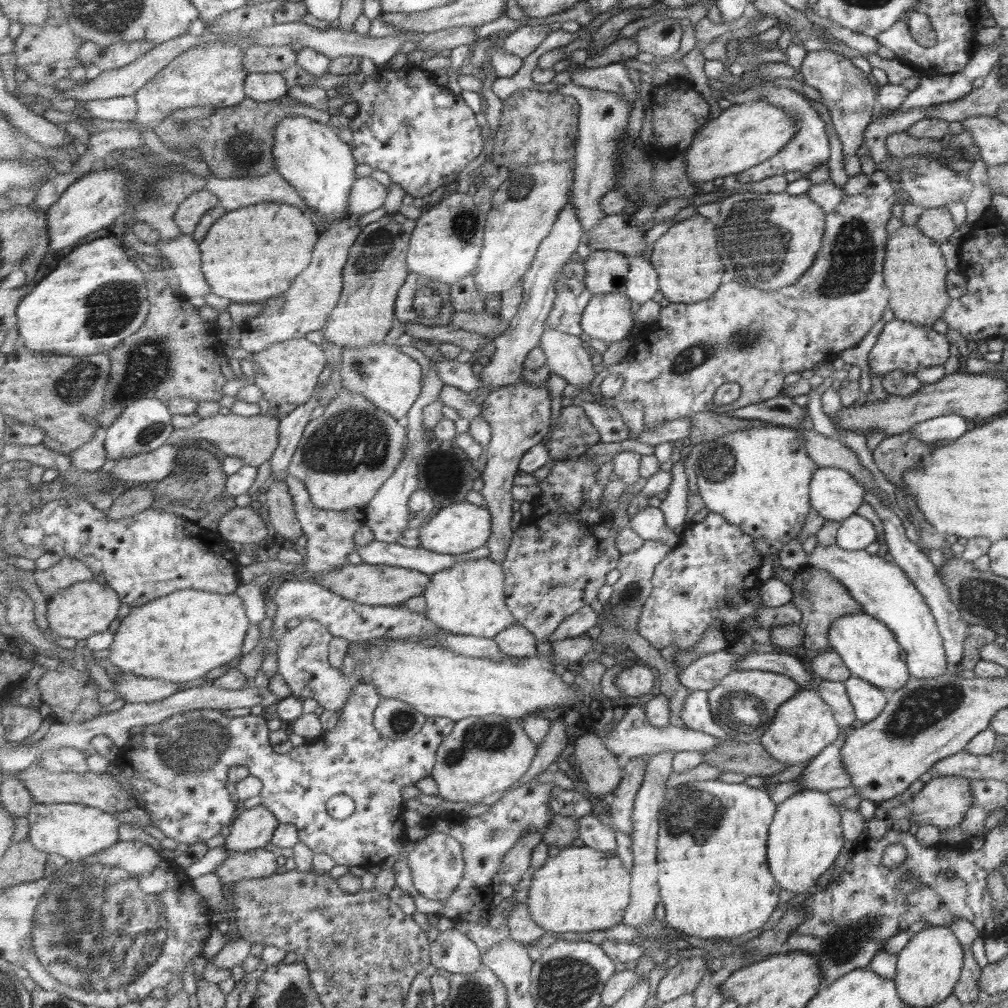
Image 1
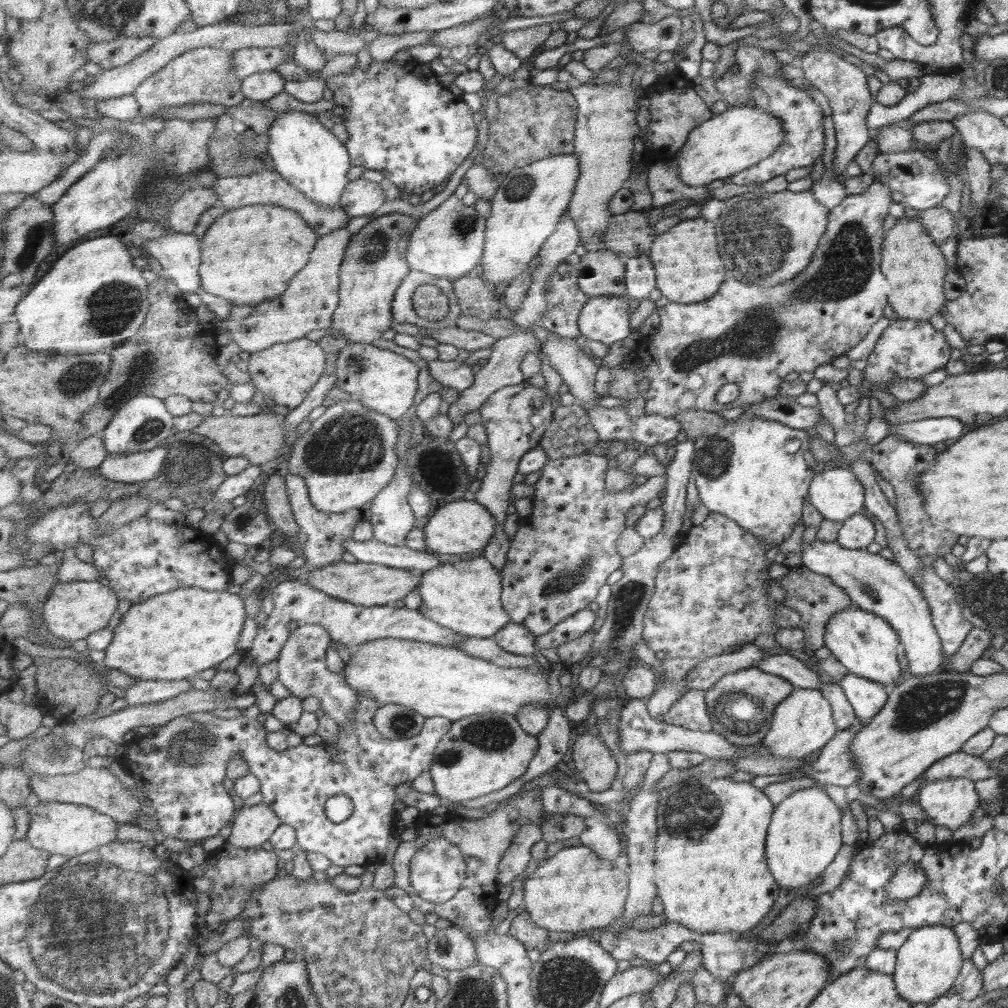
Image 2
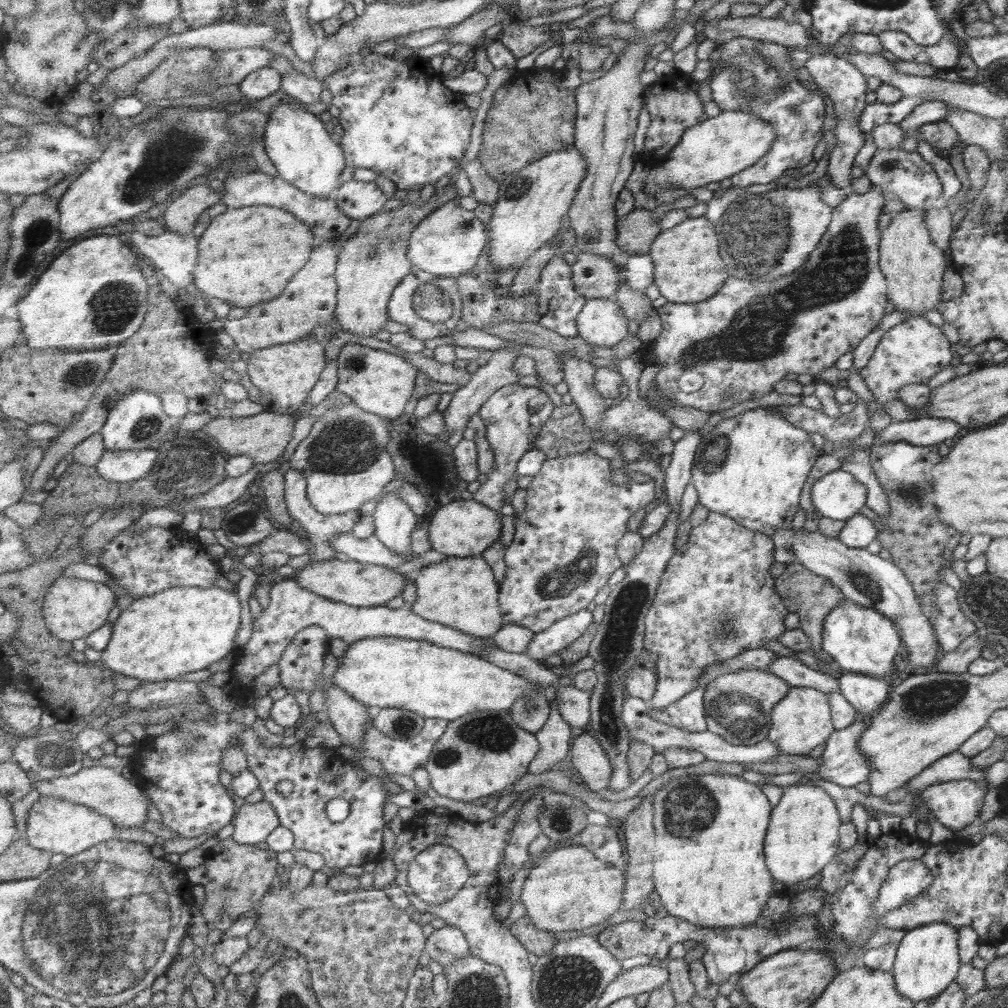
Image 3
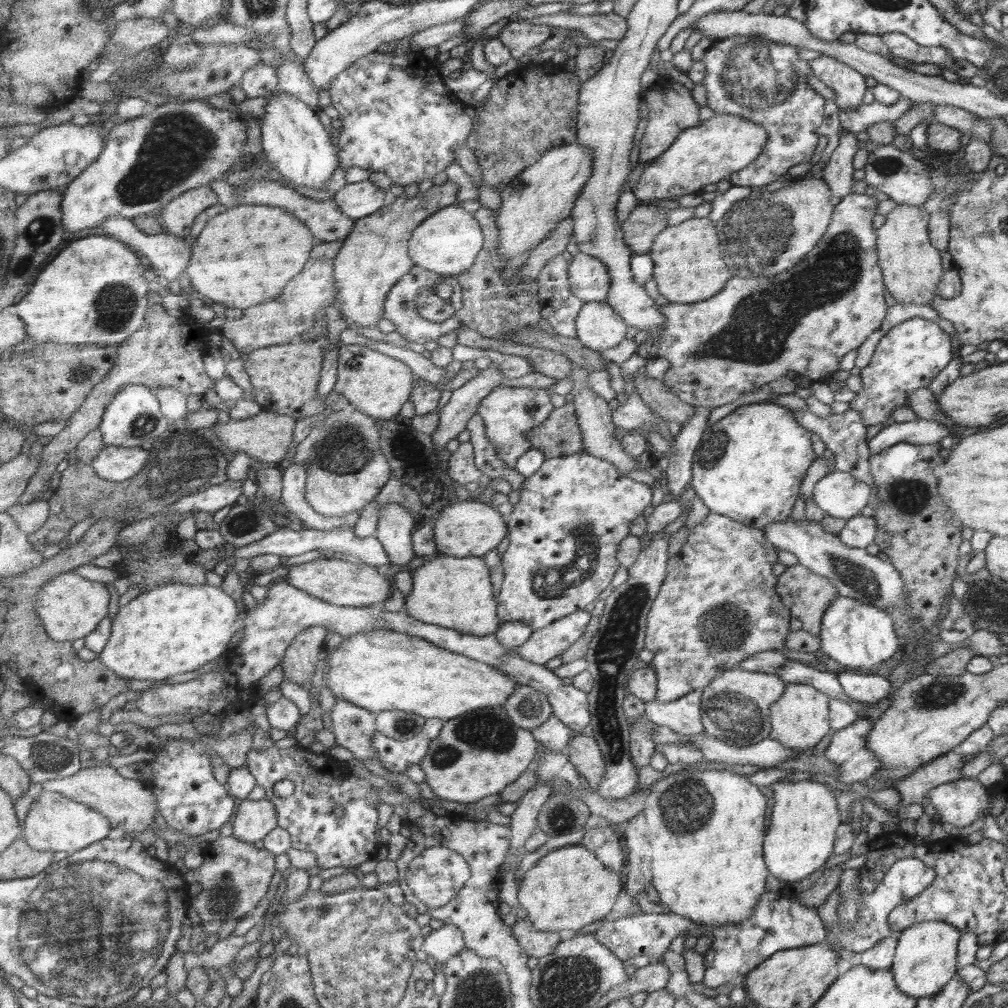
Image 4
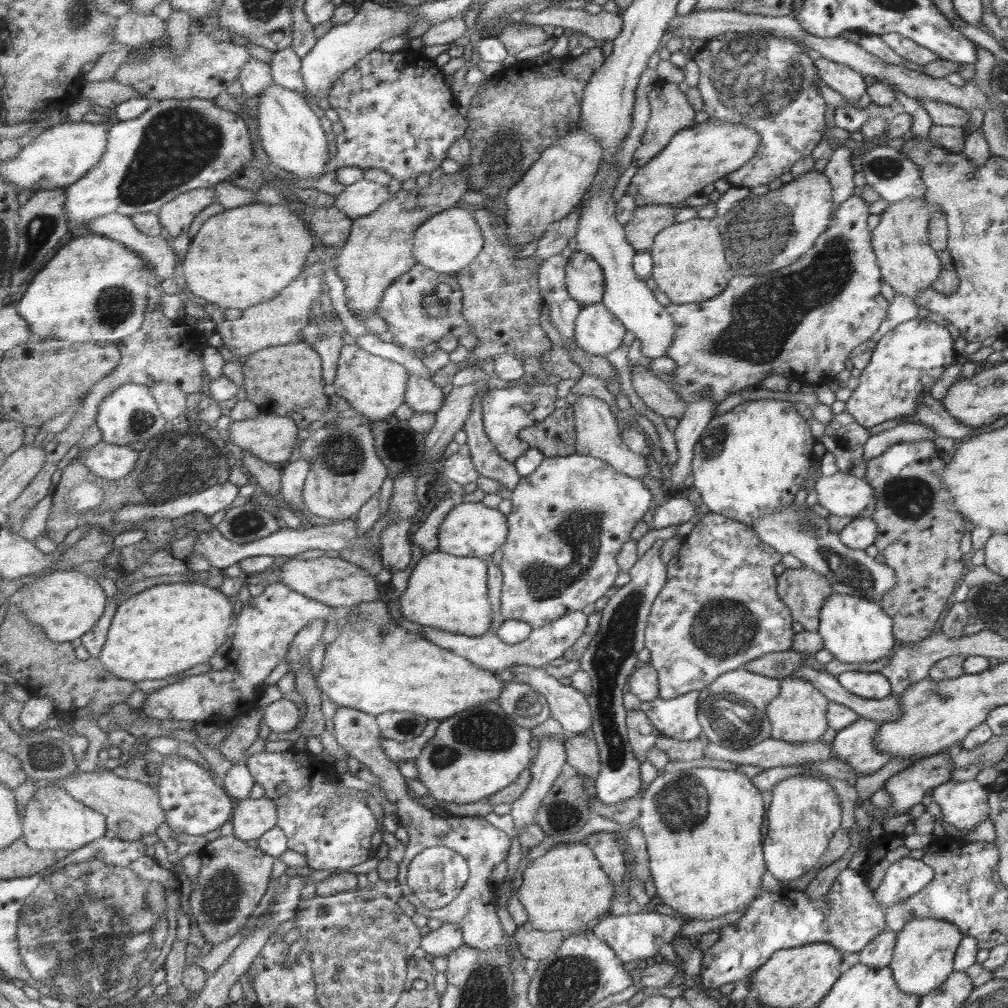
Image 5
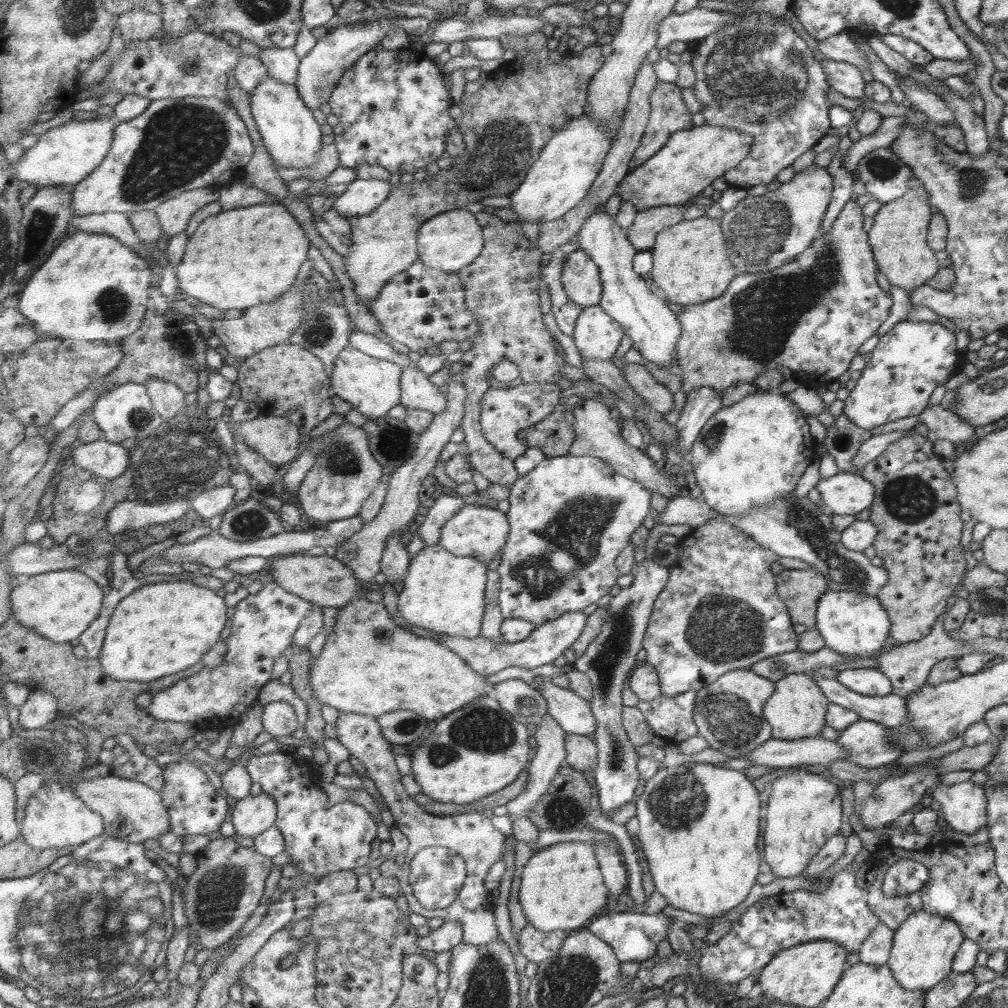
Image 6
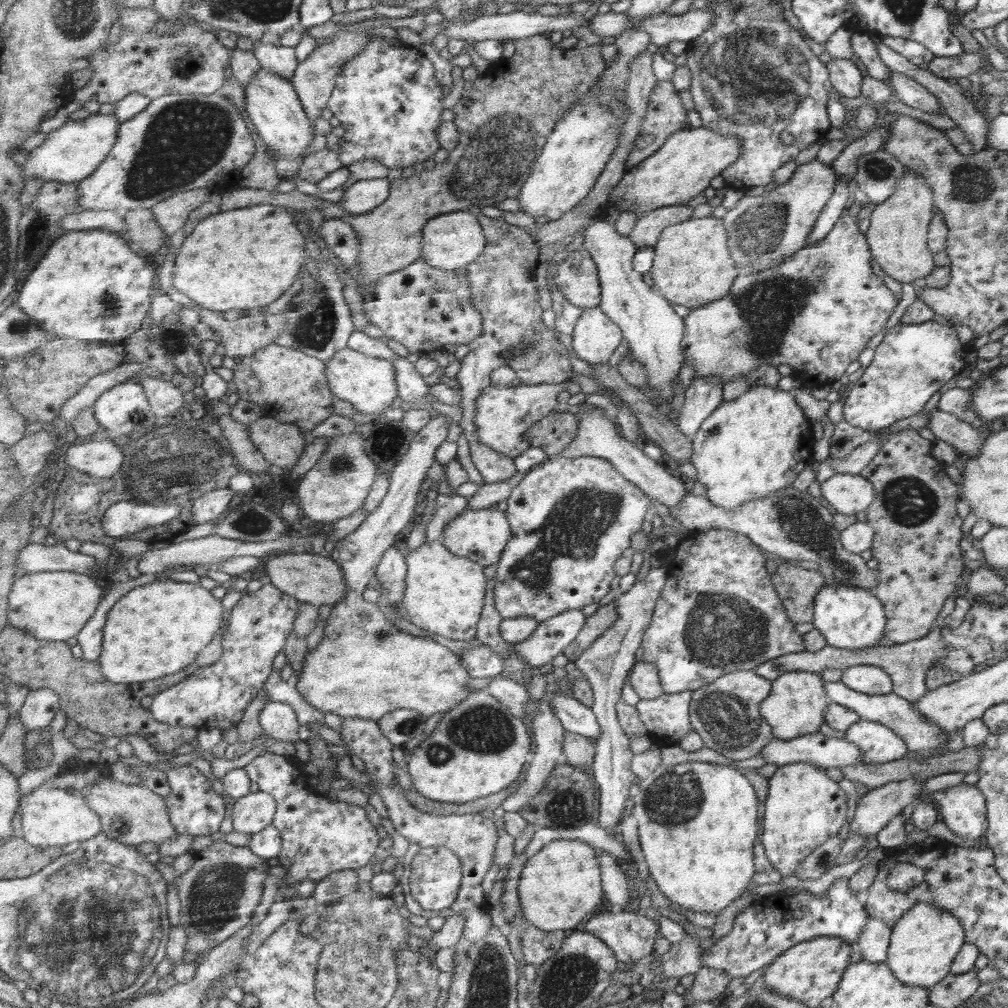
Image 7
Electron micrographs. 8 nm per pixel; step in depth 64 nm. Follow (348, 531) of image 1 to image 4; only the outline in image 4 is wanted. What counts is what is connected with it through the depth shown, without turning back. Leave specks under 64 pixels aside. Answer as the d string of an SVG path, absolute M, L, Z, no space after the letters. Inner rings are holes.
M288 462L282 469L284 486L282 501L285 504L285 511L292 514L292 517L302 521L309 529L323 530L323 532L345 526L354 528L358 523L360 512L330 517L317 512L311 506L306 497L308 474L303 464Z

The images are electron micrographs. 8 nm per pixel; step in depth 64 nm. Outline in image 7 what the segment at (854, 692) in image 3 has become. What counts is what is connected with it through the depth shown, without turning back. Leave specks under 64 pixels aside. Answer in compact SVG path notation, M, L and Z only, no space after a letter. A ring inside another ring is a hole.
M857 665L842 670L841 684L867 695L892 693L892 683L881 668L870 665Z

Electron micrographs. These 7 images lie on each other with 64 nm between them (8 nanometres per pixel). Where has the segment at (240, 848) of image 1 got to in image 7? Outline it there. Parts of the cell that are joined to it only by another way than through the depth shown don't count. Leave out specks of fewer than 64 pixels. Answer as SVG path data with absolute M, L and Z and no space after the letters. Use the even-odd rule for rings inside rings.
M257 791L236 800L232 808L233 829L254 835L274 824L278 801L267 792Z

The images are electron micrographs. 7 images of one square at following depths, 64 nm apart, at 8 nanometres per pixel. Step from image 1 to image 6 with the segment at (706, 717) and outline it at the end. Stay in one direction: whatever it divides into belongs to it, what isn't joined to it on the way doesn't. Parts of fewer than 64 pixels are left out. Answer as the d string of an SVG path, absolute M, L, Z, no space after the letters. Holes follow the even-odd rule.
M695 691L674 698L662 695L649 702L641 701L637 708L647 717L658 742L675 744L697 735L698 725L693 717L695 698Z

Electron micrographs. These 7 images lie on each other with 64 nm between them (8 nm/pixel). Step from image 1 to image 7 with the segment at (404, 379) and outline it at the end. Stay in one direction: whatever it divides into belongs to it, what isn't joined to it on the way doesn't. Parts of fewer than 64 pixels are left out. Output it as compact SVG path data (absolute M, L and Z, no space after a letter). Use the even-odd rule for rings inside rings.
M347 347L339 350L331 360L326 361L327 380L330 389L337 396L355 406L364 415L382 415L399 398L398 369L392 360L367 356L366 353Z

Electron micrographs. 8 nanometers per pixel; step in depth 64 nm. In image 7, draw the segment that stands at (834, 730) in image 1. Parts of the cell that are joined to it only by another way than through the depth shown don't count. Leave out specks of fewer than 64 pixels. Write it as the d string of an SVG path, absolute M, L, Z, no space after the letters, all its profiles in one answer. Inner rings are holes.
M783 672L770 682L769 695L760 702L758 713L771 727L771 734L779 740L789 740L807 734L815 734L824 719L823 710L830 703L822 688L819 673Z

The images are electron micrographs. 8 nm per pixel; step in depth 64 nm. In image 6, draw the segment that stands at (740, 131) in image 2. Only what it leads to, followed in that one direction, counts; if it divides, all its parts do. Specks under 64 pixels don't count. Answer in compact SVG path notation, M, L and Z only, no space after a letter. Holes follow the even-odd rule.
M697 125L675 132L667 145L641 167L631 171L619 186L621 202L631 202L638 212L659 206L678 206L694 200L709 182L723 177L750 154L752 137L729 127Z

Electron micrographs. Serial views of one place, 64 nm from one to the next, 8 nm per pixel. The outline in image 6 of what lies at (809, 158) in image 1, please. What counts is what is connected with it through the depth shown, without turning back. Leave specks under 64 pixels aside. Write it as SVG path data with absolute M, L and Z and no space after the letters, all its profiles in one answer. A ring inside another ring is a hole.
M751 10L737 12L741 24L723 24L719 30L694 41L690 49L690 62L695 67L695 98L700 102L699 112L705 125L729 127L752 137L750 154L736 168L723 176L729 187L747 190L757 185L767 185L776 180L777 173L789 167L797 156L812 150L826 136L830 128L827 90L830 90L825 72L813 59L812 51L788 26L779 24L779 17L759 14Z

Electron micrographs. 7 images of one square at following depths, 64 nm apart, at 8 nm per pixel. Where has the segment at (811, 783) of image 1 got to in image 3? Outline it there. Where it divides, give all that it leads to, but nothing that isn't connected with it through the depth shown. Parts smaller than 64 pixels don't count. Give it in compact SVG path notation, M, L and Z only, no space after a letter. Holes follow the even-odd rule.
M853 721L847 728L831 732L818 758L817 772L812 776L843 787L865 782L869 768L856 748L863 729L861 722Z

